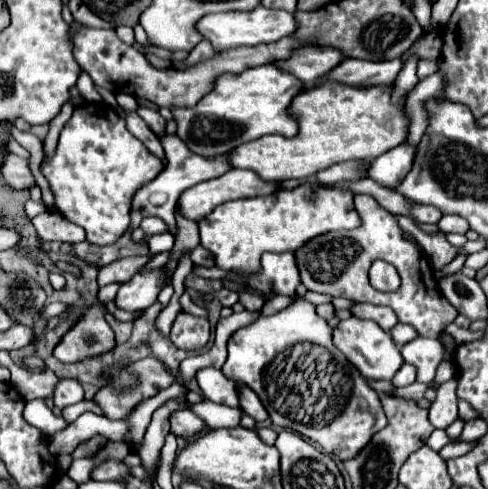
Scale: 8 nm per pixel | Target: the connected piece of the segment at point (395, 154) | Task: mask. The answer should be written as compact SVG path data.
M399 145L397 149L389 149L389 153L373 159L369 167L369 179L373 179L385 189L395 189L413 165L413 149L415 147Z

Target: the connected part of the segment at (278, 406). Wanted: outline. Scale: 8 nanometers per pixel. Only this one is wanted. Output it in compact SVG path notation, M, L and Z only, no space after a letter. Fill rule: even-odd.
M295 295L293 303L281 309L279 313L271 317L261 315L255 323L235 331L229 337L227 361L221 371L225 373L225 377L233 377L233 381L243 383L257 393L273 425L295 429L303 437L309 437L313 443L317 443L327 455L339 461L349 461L357 457L359 451L371 441L371 437L387 427L387 417L383 413L379 393L333 345L333 327L323 317L317 315L313 303L309 303L299 295Z

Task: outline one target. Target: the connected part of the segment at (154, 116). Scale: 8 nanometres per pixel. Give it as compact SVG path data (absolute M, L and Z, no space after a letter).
M139 105L137 113L147 121L147 125L153 129L155 135L165 133L165 119L159 115L159 111L153 111L151 107L143 107L143 105Z

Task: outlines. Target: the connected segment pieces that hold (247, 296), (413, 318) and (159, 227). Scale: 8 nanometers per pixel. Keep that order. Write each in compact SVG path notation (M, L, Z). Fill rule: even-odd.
M243 291L243 293L239 295L239 301L241 301L241 305L243 305L247 311L261 311L261 307L263 307L263 303L265 303L265 299L263 299L261 295L251 293L251 291Z
M355 195L355 209L361 217L359 227L349 231L323 233L295 251L301 283L309 291L347 297L357 303L387 305L397 313L401 323L413 325L421 337L437 337L445 329L445 325L457 317L457 311L453 311L453 307L449 307L449 301L445 301L445 297L441 295L425 253L417 249L417 245L403 239L395 217L379 207L371 195ZM377 259L383 259L397 267L401 275L401 287L397 291L381 293L369 285L367 271Z
M147 217L147 219L141 221L141 229L147 235L155 235L155 233L165 233L167 231L167 225L159 217Z

